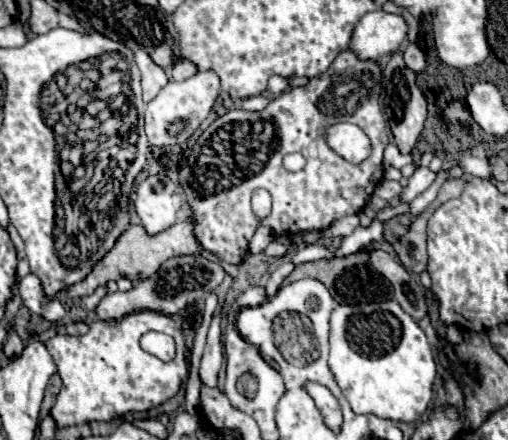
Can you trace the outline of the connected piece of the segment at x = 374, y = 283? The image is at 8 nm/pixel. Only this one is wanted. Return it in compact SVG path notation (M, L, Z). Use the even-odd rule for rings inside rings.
M361 250L353 256L347 258L331 258L331 260L315 260L315 262L307 262L307 264L299 264L287 278L283 284L301 280L301 278L315 278L319 282L323 282L327 286L327 290L333 294L333 298L337 302L343 304L361 304L361 302L377 302L377 300L385 300L391 292L389 282L371 268L369 264L369 250Z

